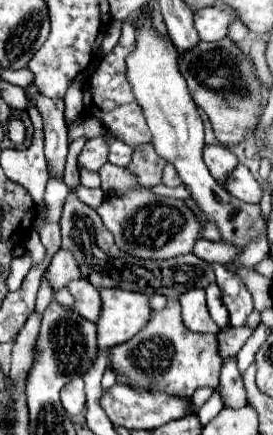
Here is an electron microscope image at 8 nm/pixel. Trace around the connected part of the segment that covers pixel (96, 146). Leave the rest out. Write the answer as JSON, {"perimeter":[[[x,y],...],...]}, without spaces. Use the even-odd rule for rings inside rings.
{"perimeter":[[[109,133],[97,139],[89,139],[85,143],[85,147],[81,149],[79,157],[77,157],[77,167],[79,169],[87,169],[87,171],[99,171],[103,167],[103,163],[107,163],[107,137],[111,137]]]}

